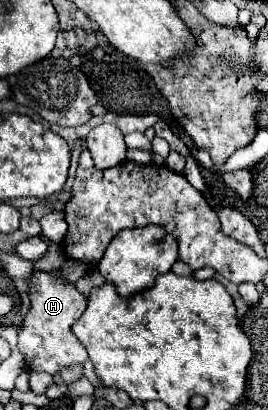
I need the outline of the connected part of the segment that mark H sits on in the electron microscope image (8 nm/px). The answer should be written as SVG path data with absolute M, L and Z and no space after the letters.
M33 273L29 289L31 309L19 331L19 349L25 355L31 371L47 371L57 375L63 367L73 363L85 363L89 359L85 347L71 333L71 325L81 317L87 307L87 299L71 283L63 283L53 273Z

